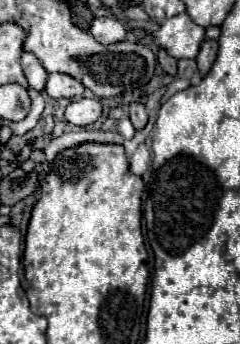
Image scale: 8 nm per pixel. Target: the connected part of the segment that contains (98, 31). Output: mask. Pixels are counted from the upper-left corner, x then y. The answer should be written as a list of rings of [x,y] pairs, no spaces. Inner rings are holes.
[[[103,16],[103,18],[95,18],[91,22],[91,28],[89,28],[91,36],[99,42],[99,44],[113,44],[113,42],[121,42],[125,40],[125,26],[117,20],[117,18],[111,18],[111,16]]]

